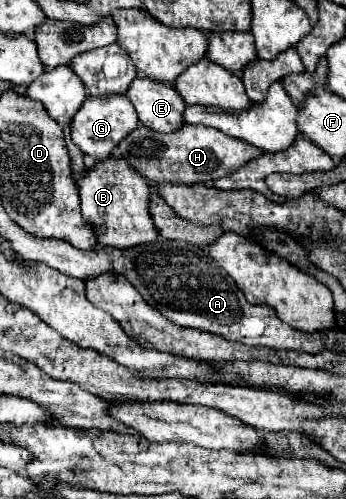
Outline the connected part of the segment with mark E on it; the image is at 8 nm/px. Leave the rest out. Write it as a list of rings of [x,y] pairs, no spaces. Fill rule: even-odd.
[[[137,77],[129,87],[127,97],[139,113],[139,121],[159,133],[173,133],[185,125],[185,101],[171,85],[157,85]]]

